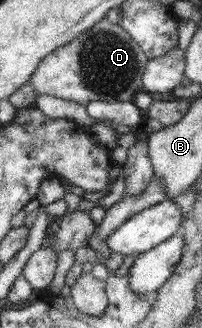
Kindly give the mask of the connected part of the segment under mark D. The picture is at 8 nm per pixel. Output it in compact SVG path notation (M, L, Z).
M105 18L90 30L84 30L68 46L48 55L31 81L37 96L53 95L83 106L96 100L132 102L143 91L142 78L148 61L131 35Z

